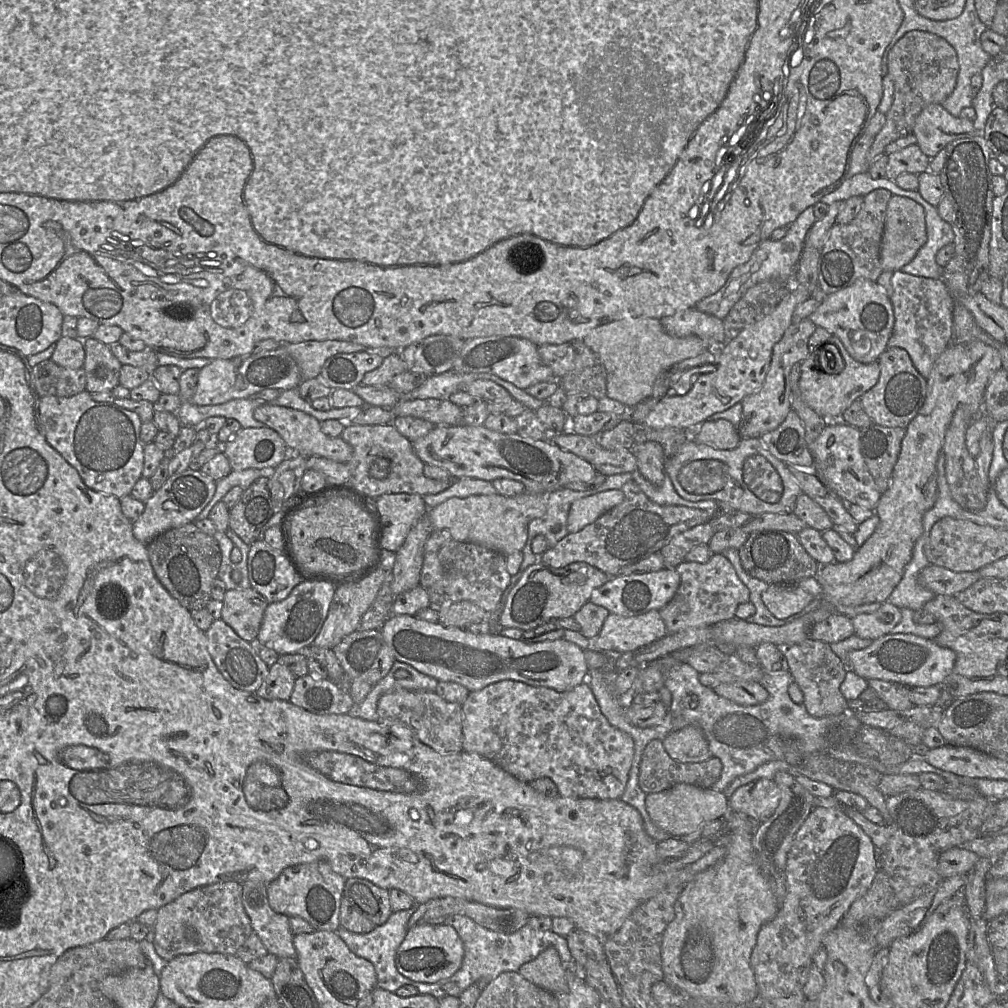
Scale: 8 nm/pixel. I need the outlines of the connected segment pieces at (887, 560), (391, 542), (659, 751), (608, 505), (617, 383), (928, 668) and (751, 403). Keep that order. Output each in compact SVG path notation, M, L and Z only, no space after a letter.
M974 341L963 344L951 343L937 358L926 383L926 396L917 415L905 428L905 436L901 443L898 460L893 469L891 483L887 491L881 494L875 507L875 514L879 523L873 534L860 546L848 562L834 562L821 566L816 580L822 587L820 607L804 617L783 626L761 626L748 623L746 620L732 618L721 621L710 627L709 641L707 643L728 643L735 647L746 645L756 648L762 643L799 644L809 638L812 627L827 619L833 614L839 614L840 608L859 606L868 603L884 603L901 581L905 568L912 559L913 549L917 539L923 533L923 516L931 509L938 498L936 462L942 451L944 437L957 408L972 409L973 418L982 411L984 393L993 374L1002 367L998 350L983 342Z
M383 494L378 498L374 498L378 511L384 523L384 532L382 538L382 546L387 553L395 553L404 543L407 534L411 528L425 515L429 510L418 494Z
M653 739L646 745L642 754L639 786L646 794L661 792L679 783L691 784L700 788L712 788L720 778L722 767L721 760L714 756L698 763L681 763L673 760L666 752L663 740Z
M621 489L598 492L575 500L567 517L567 530L576 533L624 500Z
M626 317L592 329L583 342L600 359L607 373L607 396L633 408L651 397L659 374L672 365L708 350L697 336L675 337L668 334L659 319Z
M887 634L874 640L868 647L849 653L849 670L869 679L880 679L908 687L941 686L951 673L956 660L955 652L939 646L934 640L914 634Z
M809 318L793 322L774 345L770 368L763 385L758 391L744 397L741 401L742 420L738 431L742 438L760 438L763 434L775 430L785 420L792 409L790 372L795 363L807 358L808 340L816 327Z

